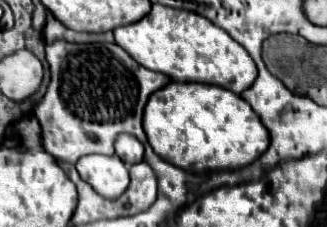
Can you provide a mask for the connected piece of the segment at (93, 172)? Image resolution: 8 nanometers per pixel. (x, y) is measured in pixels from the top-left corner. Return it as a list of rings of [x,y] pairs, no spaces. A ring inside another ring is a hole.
[[[82,156],[82,160],[78,160],[76,164],[76,170],[80,178],[104,198],[118,198],[130,182],[128,168],[118,156]]]

